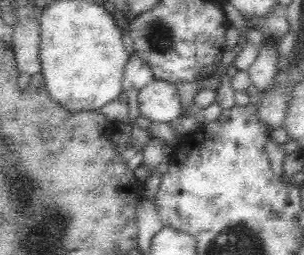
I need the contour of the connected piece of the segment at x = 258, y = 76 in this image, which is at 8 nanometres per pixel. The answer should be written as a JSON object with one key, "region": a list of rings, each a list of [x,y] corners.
{"region":[[[273,39],[269,45],[264,45],[259,50],[255,61],[252,61],[248,67],[250,83],[257,87],[260,96],[277,85],[275,81],[279,75],[279,68],[277,68],[279,59],[281,54],[277,50],[276,39]]]}

